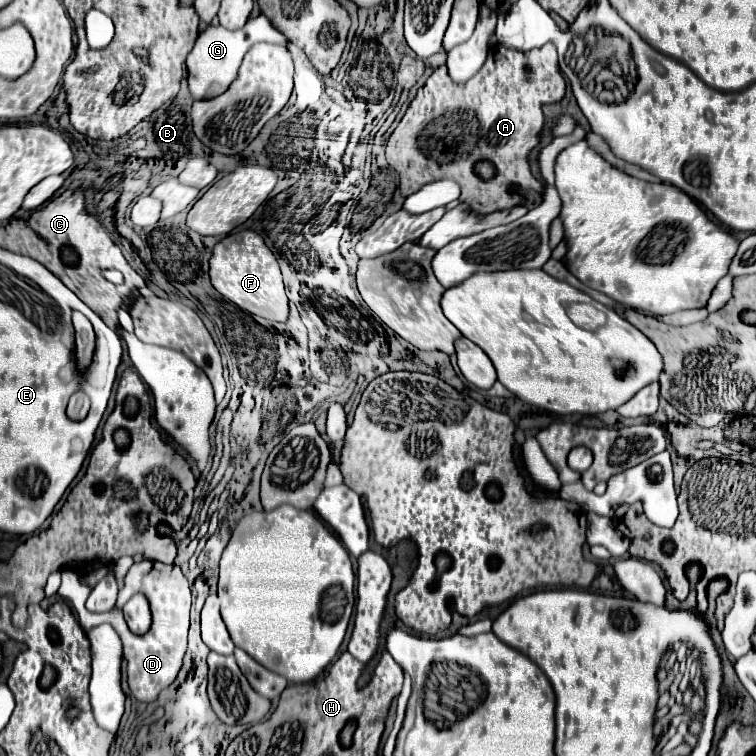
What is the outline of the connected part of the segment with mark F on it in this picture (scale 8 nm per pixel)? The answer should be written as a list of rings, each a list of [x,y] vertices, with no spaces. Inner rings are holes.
[[[251,229],[229,233],[223,237],[209,259],[209,277],[213,287],[239,309],[251,315],[259,315],[269,321],[287,321],[289,299],[285,293],[281,269],[273,251],[265,245],[265,239]]]

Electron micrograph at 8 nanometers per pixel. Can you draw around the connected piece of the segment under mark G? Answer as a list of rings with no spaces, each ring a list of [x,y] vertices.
[[[257,19],[247,21],[247,25],[243,29],[239,29],[239,31],[229,31],[229,29],[221,27],[221,25],[219,27],[211,27],[209,25],[199,35],[193,51],[187,55],[187,71],[189,71],[187,81],[189,81],[189,91],[191,91],[193,99],[195,101],[199,101],[199,99],[213,99],[213,97],[225,93],[227,87],[237,77],[237,71],[239,71],[243,55],[257,41],[271,41],[271,43],[277,43],[277,45],[279,43],[287,45],[287,39],[281,37],[281,33],[267,21],[257,21]]]

